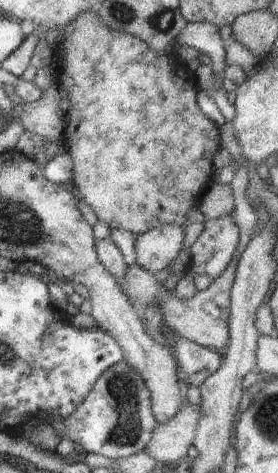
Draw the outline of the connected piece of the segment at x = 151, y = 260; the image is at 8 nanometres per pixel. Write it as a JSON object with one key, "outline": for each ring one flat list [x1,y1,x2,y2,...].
{"outline":[[166,224,136,235,136,264,155,274,168,268,183,249,184,230,178,224]]}

